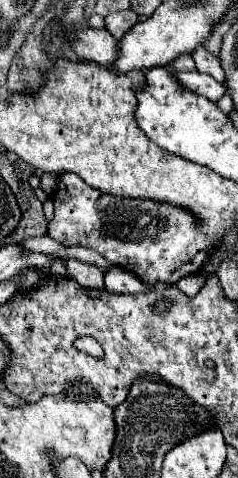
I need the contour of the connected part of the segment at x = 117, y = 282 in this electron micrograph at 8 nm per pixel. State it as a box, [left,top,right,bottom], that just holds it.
[105,266,167,294]

